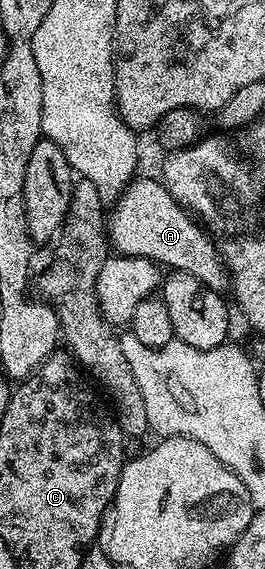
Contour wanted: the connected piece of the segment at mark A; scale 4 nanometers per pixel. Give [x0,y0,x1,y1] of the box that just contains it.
[107,177,230,292]

